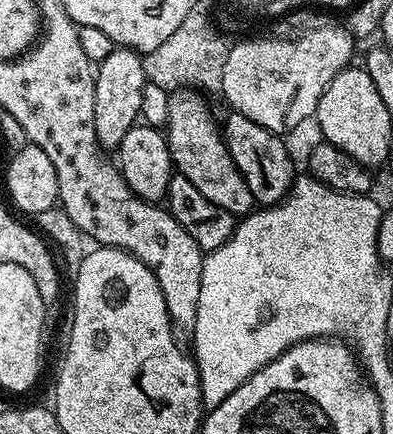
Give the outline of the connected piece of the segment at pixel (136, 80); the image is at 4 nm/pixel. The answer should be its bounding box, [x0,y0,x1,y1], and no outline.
[95,47,147,151]

